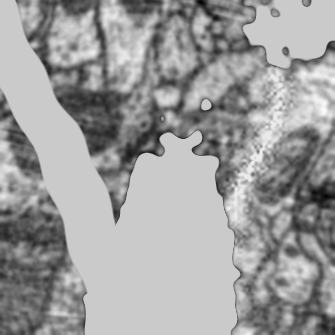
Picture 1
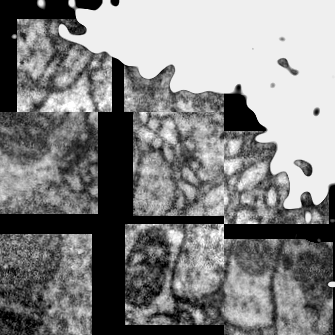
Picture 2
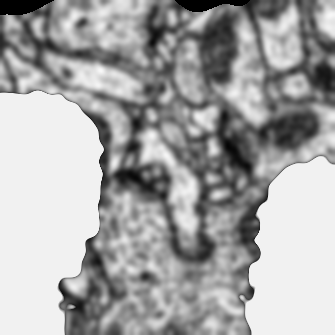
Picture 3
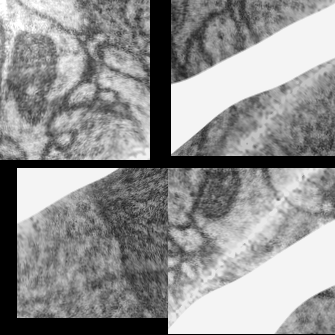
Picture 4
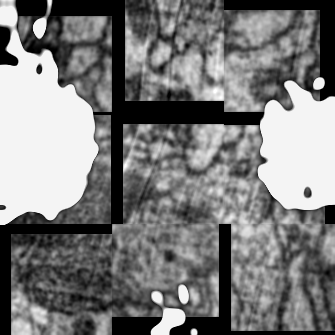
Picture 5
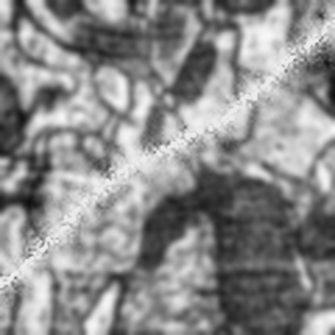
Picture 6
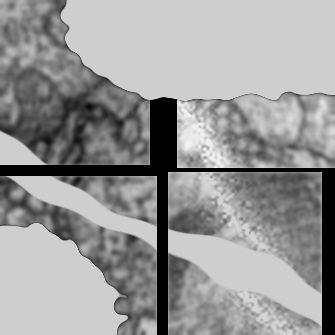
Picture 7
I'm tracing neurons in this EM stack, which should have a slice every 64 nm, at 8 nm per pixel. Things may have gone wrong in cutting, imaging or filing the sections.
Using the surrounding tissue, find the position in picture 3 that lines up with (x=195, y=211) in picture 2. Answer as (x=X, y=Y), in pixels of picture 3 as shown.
(x=158, y=99)

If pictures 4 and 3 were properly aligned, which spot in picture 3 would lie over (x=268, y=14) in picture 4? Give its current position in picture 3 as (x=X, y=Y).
(x=108, y=240)

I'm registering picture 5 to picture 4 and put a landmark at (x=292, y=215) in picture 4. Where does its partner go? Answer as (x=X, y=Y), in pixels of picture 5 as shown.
(x=89, y=83)

